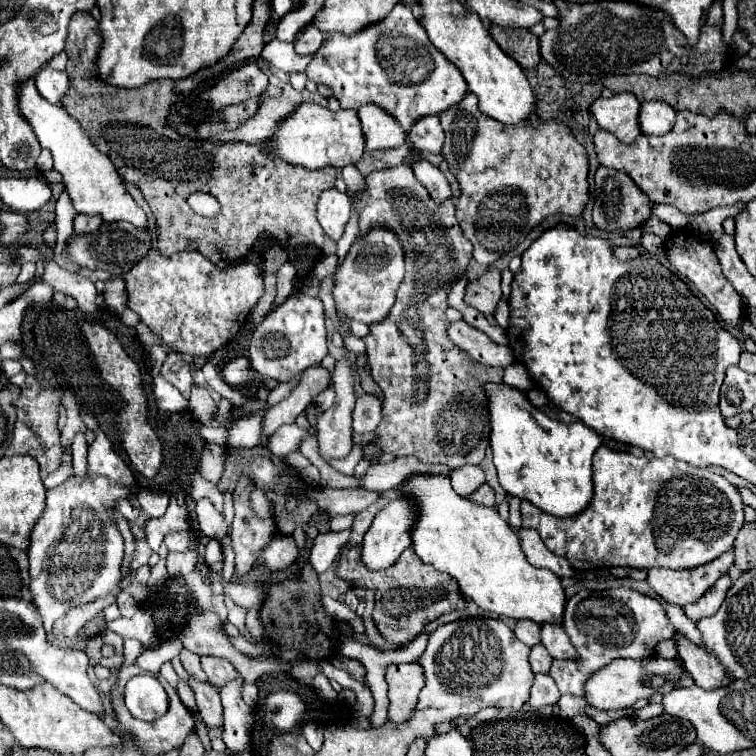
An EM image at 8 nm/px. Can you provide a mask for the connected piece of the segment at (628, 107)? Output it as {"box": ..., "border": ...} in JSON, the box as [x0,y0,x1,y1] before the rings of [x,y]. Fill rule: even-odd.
{"box":[591,92,641,144],"border":[[[627,92],[615,94],[611,98],[597,98],[591,106],[591,114],[599,122],[599,126],[615,134],[625,144],[631,144],[641,134],[639,110],[639,100]]]}

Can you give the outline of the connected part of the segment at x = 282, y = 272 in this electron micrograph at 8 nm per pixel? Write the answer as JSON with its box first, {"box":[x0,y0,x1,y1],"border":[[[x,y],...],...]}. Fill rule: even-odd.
{"box":[268,260,297,313],"border":[[[288,260],[278,270],[277,273],[277,296],[273,308],[268,312],[271,313],[277,309],[293,293],[292,282],[296,276],[297,270],[292,261]]]}

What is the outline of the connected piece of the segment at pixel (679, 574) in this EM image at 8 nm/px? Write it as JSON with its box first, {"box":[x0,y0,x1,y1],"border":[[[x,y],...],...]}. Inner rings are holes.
{"box":[647,550,733,606],"border":[[[727,550],[709,564],[691,568],[691,570],[667,570],[655,568],[647,572],[647,584],[663,600],[685,606],[699,600],[705,590],[709,590],[719,576],[723,576],[733,564],[733,550]]]}

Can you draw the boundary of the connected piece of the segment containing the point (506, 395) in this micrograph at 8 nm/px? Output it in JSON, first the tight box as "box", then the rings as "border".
{"box":[483,382,601,518],"border":[[[487,382],[483,390],[491,420],[489,444],[493,450],[493,464],[499,474],[499,484],[507,494],[529,500],[547,514],[561,518],[585,510],[593,496],[591,458],[601,444],[599,434],[583,426],[583,422],[565,426],[563,422],[551,420],[527,400],[525,392],[509,384]]]}

